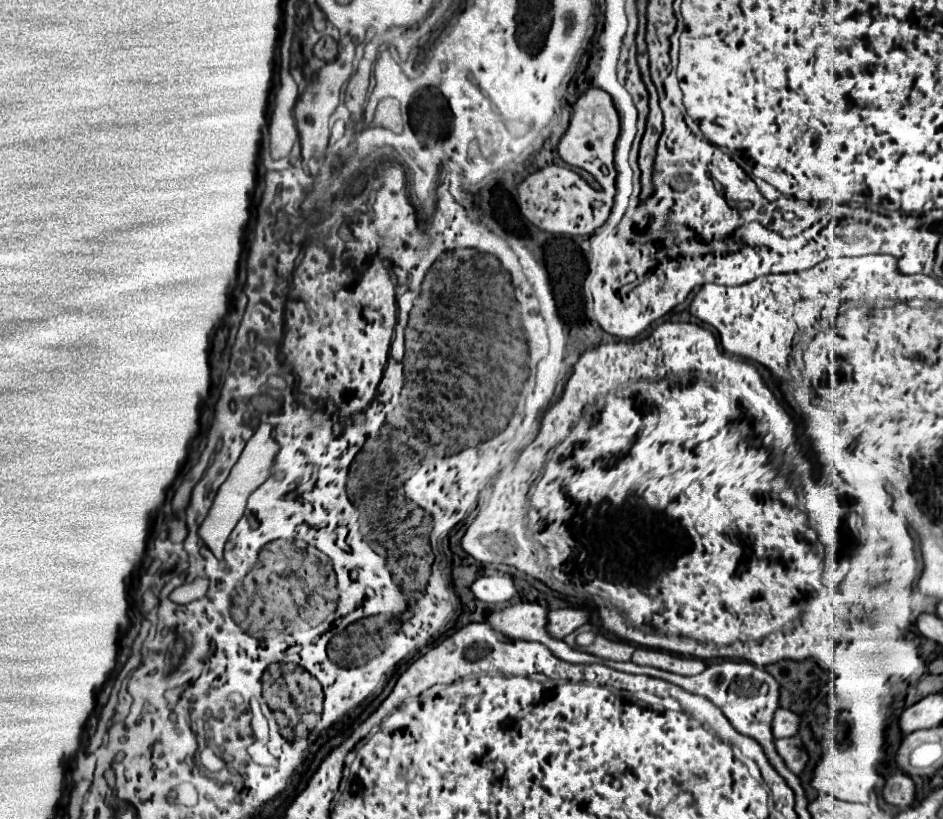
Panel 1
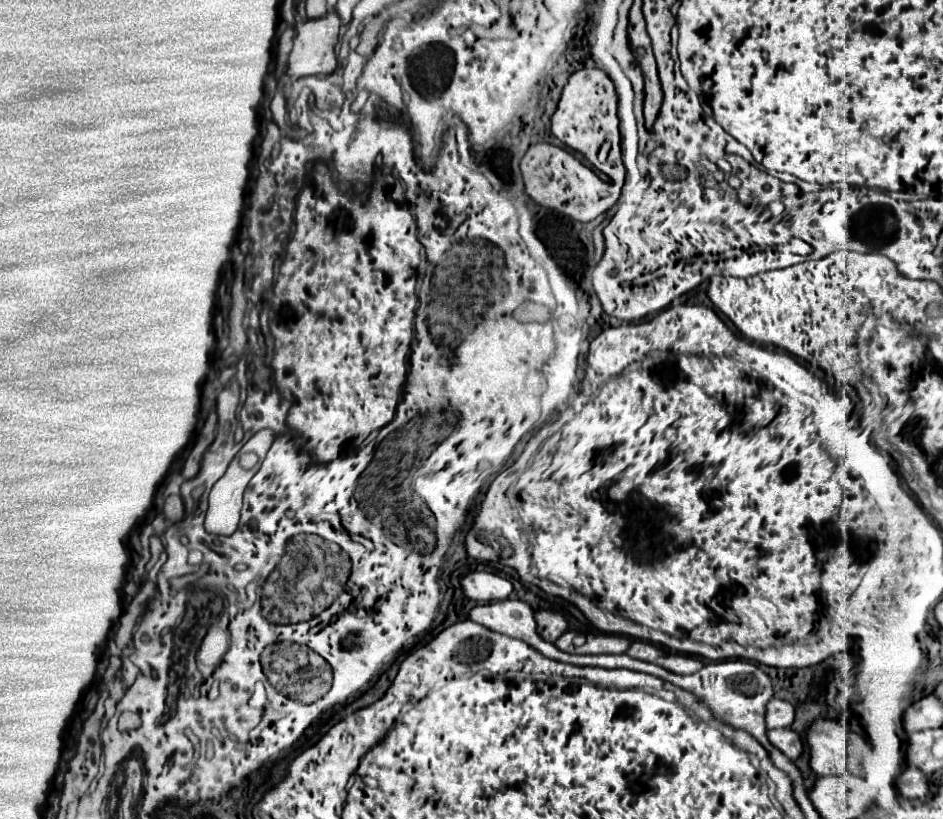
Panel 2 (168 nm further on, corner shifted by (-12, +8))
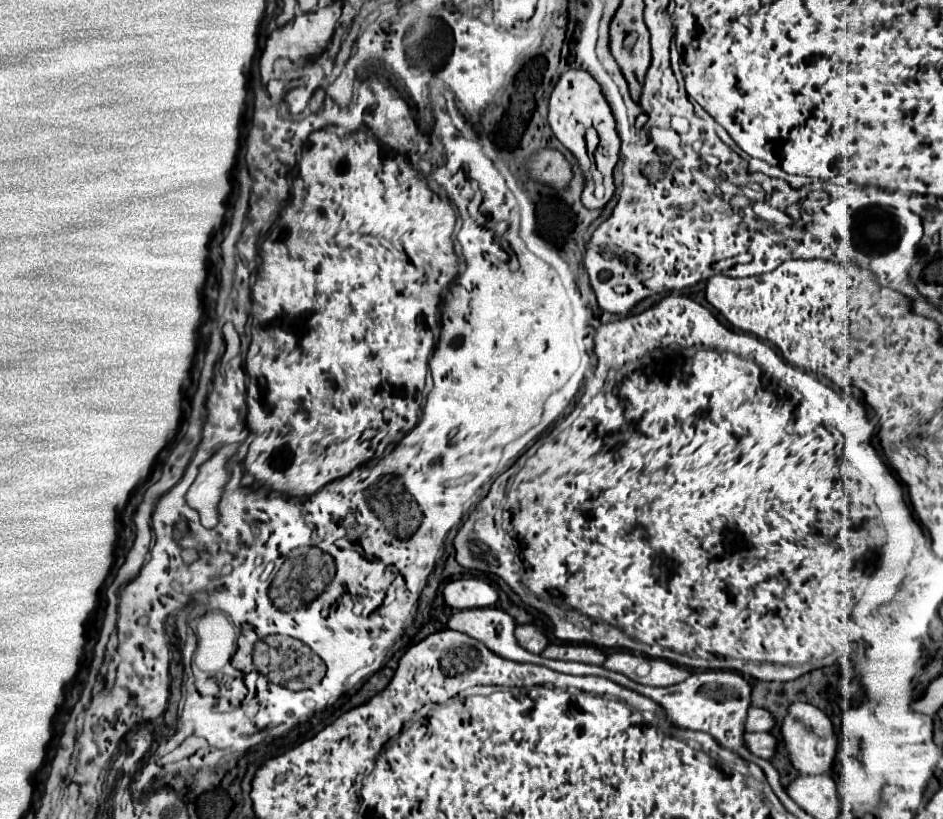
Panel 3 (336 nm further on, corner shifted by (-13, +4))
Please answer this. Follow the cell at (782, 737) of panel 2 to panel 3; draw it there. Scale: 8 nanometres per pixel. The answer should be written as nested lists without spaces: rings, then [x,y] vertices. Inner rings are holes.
[[[761,732],[761,734],[747,734],[745,742],[747,742],[747,746],[749,746],[749,750],[753,754],[757,754],[757,756],[761,756],[765,760],[771,760],[775,756],[777,744],[779,744],[773,734],[765,734],[765,732]]]

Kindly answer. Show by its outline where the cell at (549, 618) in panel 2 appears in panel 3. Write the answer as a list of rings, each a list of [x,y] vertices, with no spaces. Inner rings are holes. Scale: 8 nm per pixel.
[[[519,624],[515,628],[515,636],[523,648],[527,648],[529,652],[535,652],[535,654],[541,654],[545,650],[545,646],[549,644],[547,632],[537,624]]]

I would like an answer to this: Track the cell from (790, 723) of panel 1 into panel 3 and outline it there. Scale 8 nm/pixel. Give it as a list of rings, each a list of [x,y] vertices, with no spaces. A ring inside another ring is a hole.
[[[757,706],[749,708],[747,722],[745,722],[747,732],[769,732],[773,726],[775,726],[775,718],[769,710],[757,708]]]

